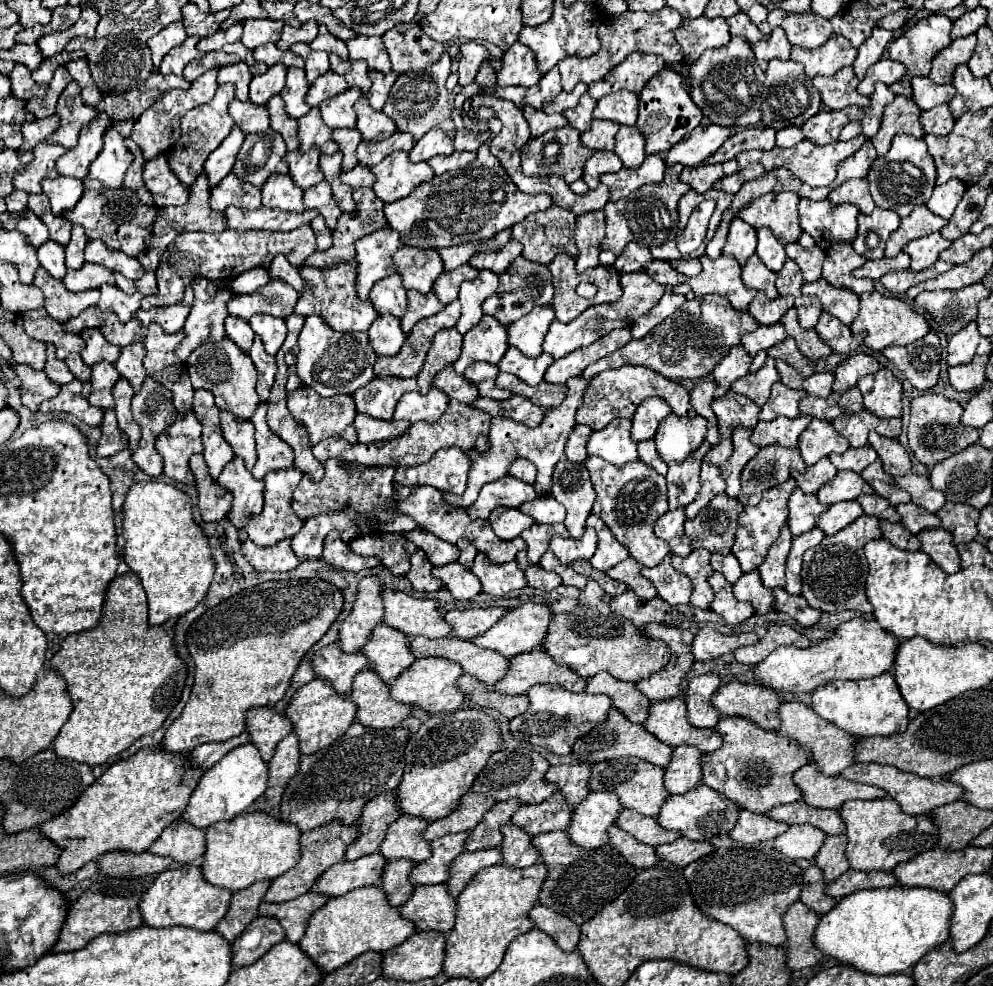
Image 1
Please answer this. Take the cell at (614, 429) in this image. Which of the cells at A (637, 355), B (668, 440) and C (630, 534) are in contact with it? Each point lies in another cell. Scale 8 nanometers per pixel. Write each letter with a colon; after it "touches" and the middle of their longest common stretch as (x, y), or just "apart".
A: apart
B: apart
C: touches (611, 462)

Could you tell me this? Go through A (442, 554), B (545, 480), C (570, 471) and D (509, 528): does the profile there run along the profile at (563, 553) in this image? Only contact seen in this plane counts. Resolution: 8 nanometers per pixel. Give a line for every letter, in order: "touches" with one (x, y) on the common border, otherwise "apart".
A: apart
B: apart
C: touches (580, 536)
D: apart

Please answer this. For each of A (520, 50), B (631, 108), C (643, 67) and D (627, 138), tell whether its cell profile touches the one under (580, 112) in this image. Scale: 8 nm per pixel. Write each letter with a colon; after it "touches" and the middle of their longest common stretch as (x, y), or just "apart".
A: apart
B: touches (594, 108)
C: touches (591, 96)
D: apart

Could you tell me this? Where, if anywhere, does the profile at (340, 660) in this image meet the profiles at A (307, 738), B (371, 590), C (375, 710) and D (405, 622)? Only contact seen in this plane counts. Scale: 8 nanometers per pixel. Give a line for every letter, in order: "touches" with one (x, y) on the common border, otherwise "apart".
A: touches (331, 686)
B: touches (345, 651)
C: touches (355, 677)
D: apart

